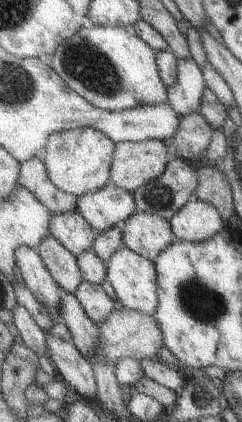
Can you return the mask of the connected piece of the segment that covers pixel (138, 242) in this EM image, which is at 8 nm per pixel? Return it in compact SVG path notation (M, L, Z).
M136 211L120 228L124 246L152 262L167 246L178 240L173 235L169 220L147 212Z

